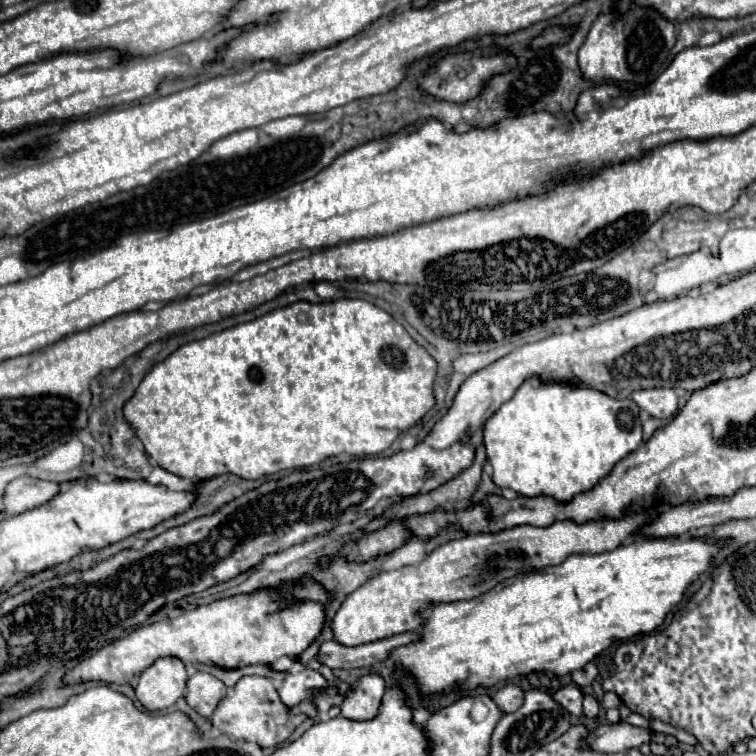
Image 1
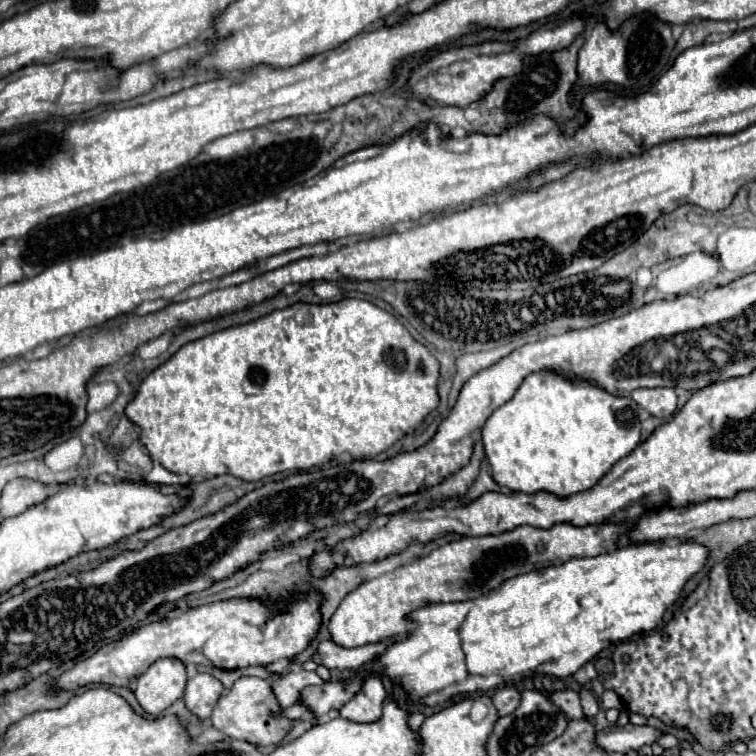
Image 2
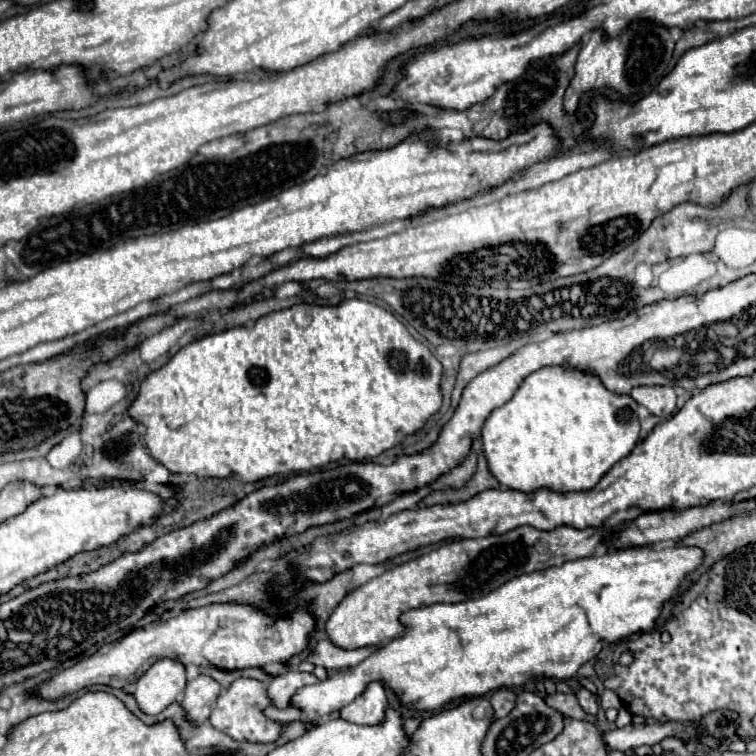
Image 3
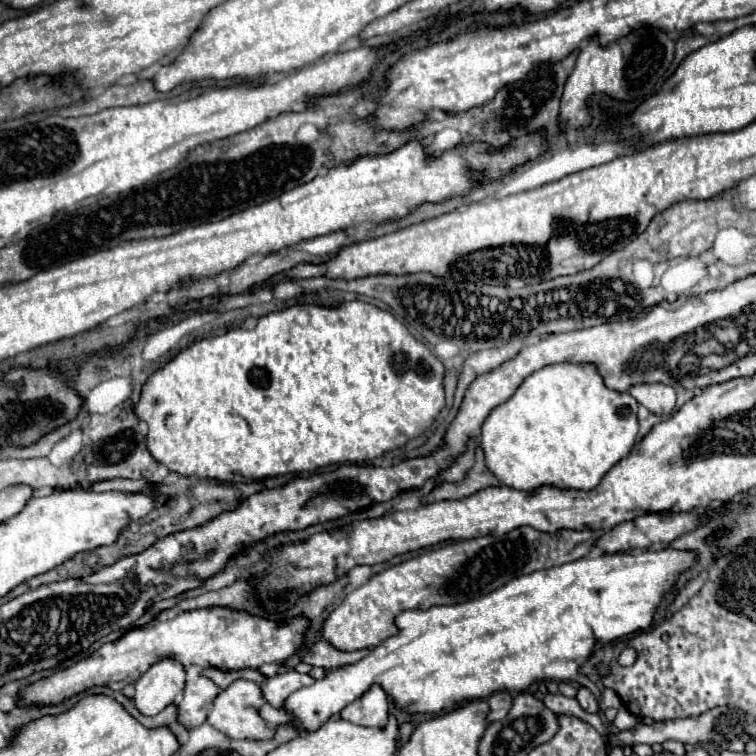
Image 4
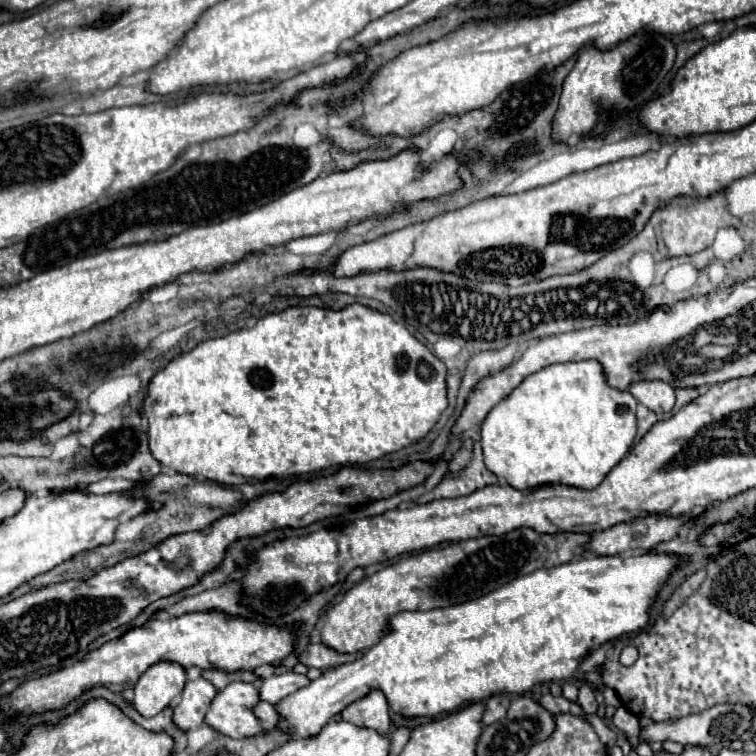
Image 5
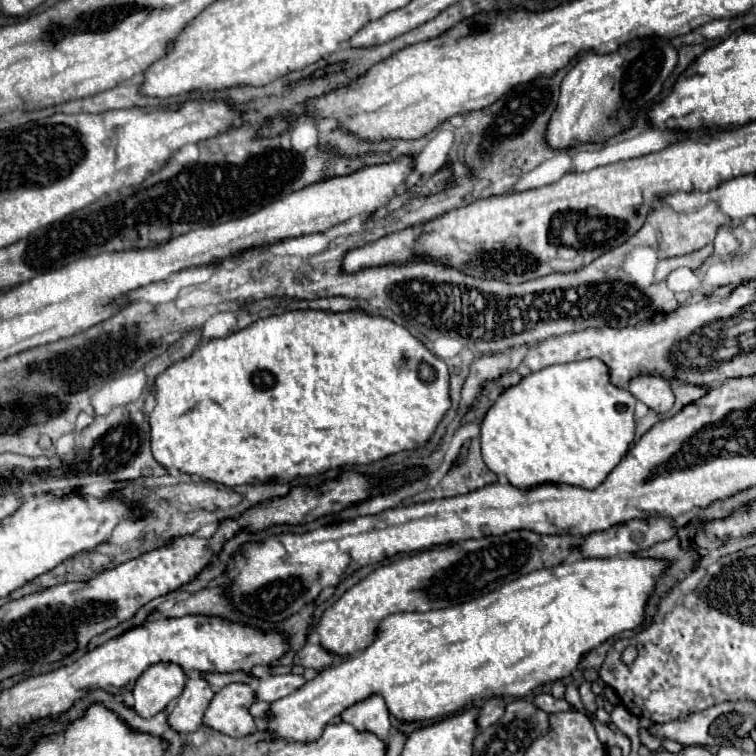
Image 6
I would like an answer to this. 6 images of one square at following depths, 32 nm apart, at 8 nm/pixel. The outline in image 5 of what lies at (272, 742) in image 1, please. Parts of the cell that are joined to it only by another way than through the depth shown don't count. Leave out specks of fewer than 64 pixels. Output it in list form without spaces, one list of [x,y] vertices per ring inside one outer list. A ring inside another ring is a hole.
[[[232,682],[216,694],[206,714],[206,724],[230,738],[252,738],[264,736],[254,708],[260,704],[258,688],[250,682]]]

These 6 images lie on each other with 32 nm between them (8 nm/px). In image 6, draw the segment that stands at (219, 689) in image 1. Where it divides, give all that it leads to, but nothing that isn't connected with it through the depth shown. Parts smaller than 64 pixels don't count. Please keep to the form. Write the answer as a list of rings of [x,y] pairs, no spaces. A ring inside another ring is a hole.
[[[204,678],[188,680],[184,686],[184,692],[180,694],[178,704],[170,710],[168,722],[174,730],[180,734],[194,732],[202,726],[202,716],[214,698],[214,690]]]

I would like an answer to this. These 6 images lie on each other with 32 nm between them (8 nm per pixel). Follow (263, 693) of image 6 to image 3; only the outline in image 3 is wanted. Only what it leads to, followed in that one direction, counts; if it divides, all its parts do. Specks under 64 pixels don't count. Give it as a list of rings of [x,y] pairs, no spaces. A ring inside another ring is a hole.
[[[286,672],[284,676],[276,676],[272,678],[272,682],[268,684],[268,696],[272,698],[276,708],[286,708],[292,702],[292,696],[308,686],[308,684],[316,684],[320,682],[312,672]]]

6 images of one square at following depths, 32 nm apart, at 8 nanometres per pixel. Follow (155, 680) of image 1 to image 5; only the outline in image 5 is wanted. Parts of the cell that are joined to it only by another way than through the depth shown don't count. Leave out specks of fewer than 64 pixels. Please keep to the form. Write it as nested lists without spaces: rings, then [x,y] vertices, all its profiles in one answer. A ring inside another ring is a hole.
[[[158,662],[150,666],[134,686],[134,708],[150,718],[162,712],[186,684],[186,670],[178,662]]]

